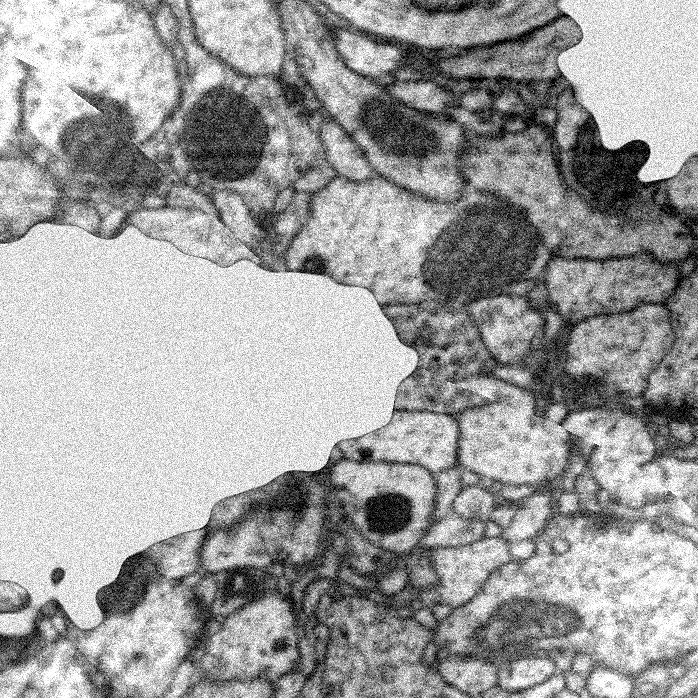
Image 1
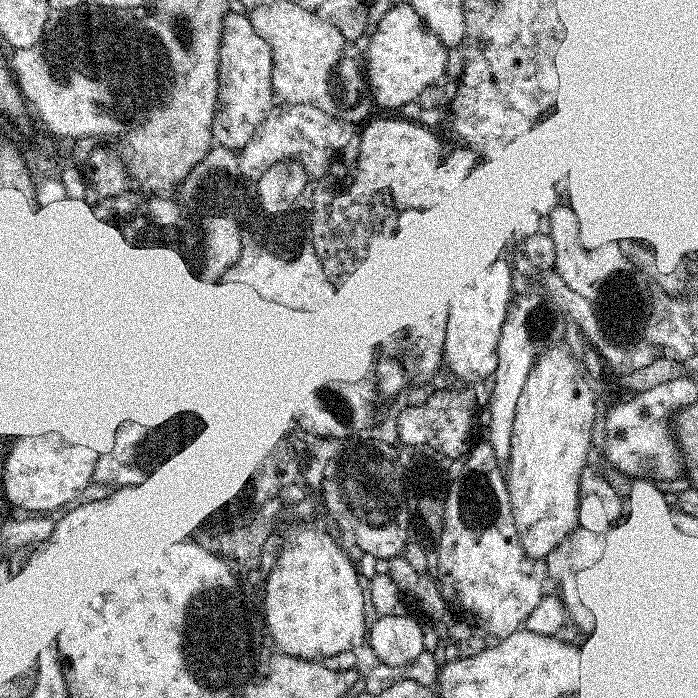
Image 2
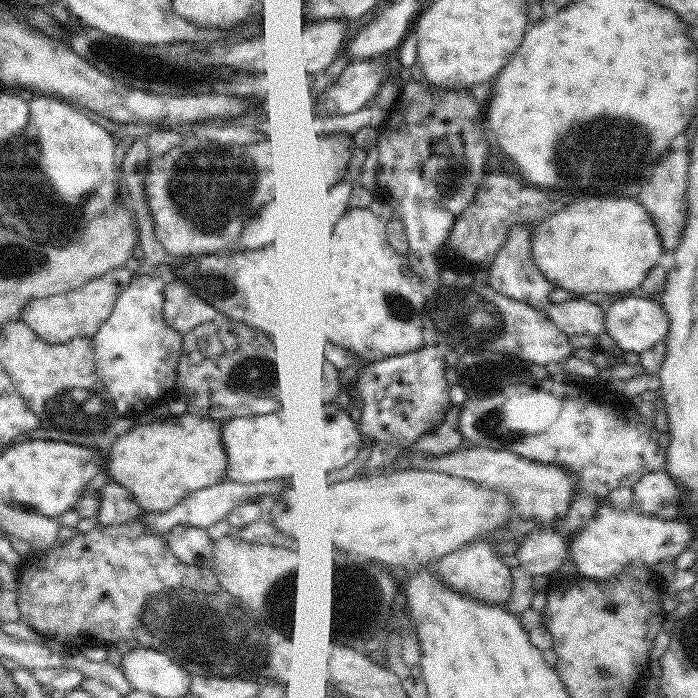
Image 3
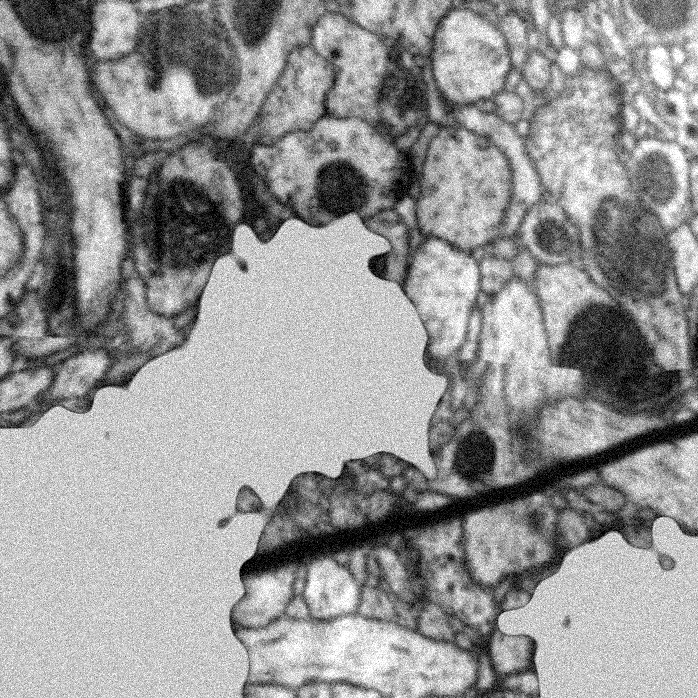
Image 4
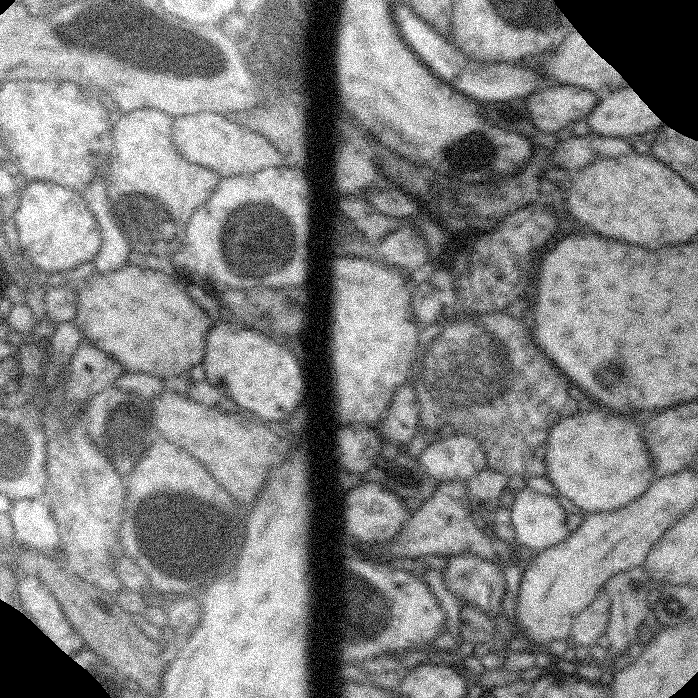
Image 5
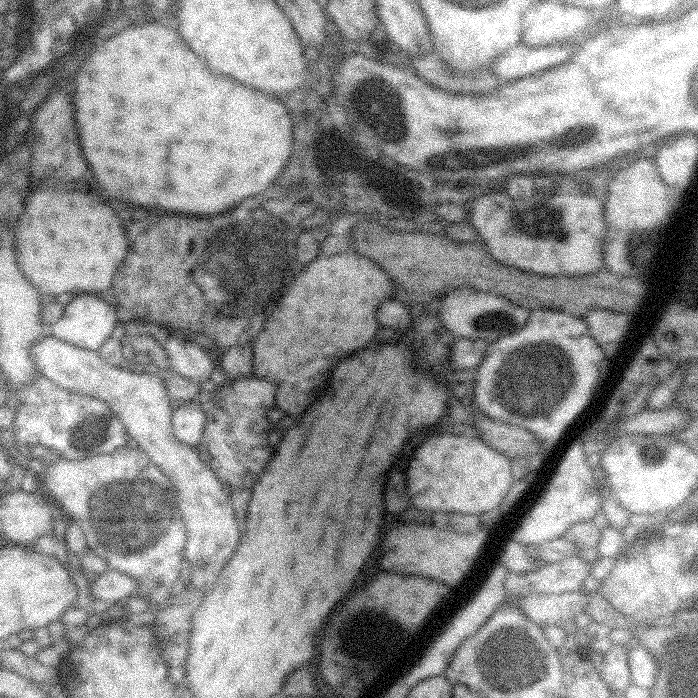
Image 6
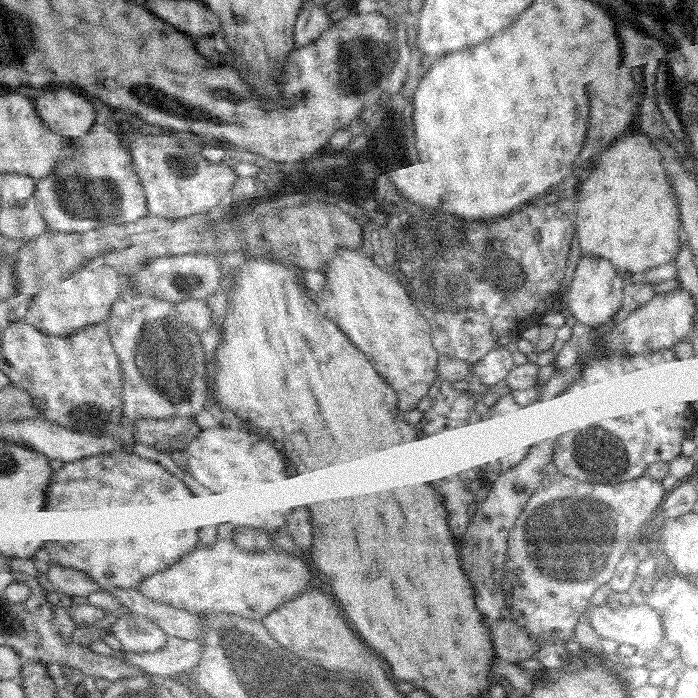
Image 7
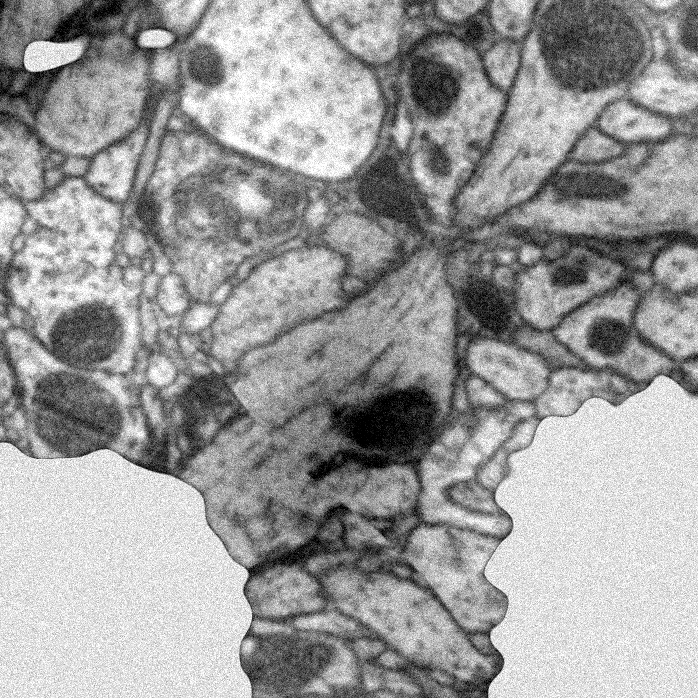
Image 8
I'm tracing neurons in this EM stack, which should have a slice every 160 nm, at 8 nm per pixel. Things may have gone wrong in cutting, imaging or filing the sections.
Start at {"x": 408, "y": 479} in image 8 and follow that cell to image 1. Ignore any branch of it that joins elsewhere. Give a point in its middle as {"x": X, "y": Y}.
{"x": 421, "y": 438}

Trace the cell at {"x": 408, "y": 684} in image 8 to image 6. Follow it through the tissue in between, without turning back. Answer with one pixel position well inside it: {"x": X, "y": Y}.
{"x": 567, "y": 577}

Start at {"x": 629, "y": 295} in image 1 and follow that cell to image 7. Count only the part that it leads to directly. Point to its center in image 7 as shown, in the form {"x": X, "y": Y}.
{"x": 68, "y": 300}

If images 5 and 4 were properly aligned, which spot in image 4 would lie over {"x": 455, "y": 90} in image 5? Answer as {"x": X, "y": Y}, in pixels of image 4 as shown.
{"x": 63, "y": 266}

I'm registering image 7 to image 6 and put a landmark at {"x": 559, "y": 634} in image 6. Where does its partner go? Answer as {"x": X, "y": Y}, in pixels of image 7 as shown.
{"x": 100, "y": 671}

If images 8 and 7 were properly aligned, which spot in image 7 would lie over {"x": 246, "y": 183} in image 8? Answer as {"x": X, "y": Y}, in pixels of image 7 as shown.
{"x": 472, "y": 250}

